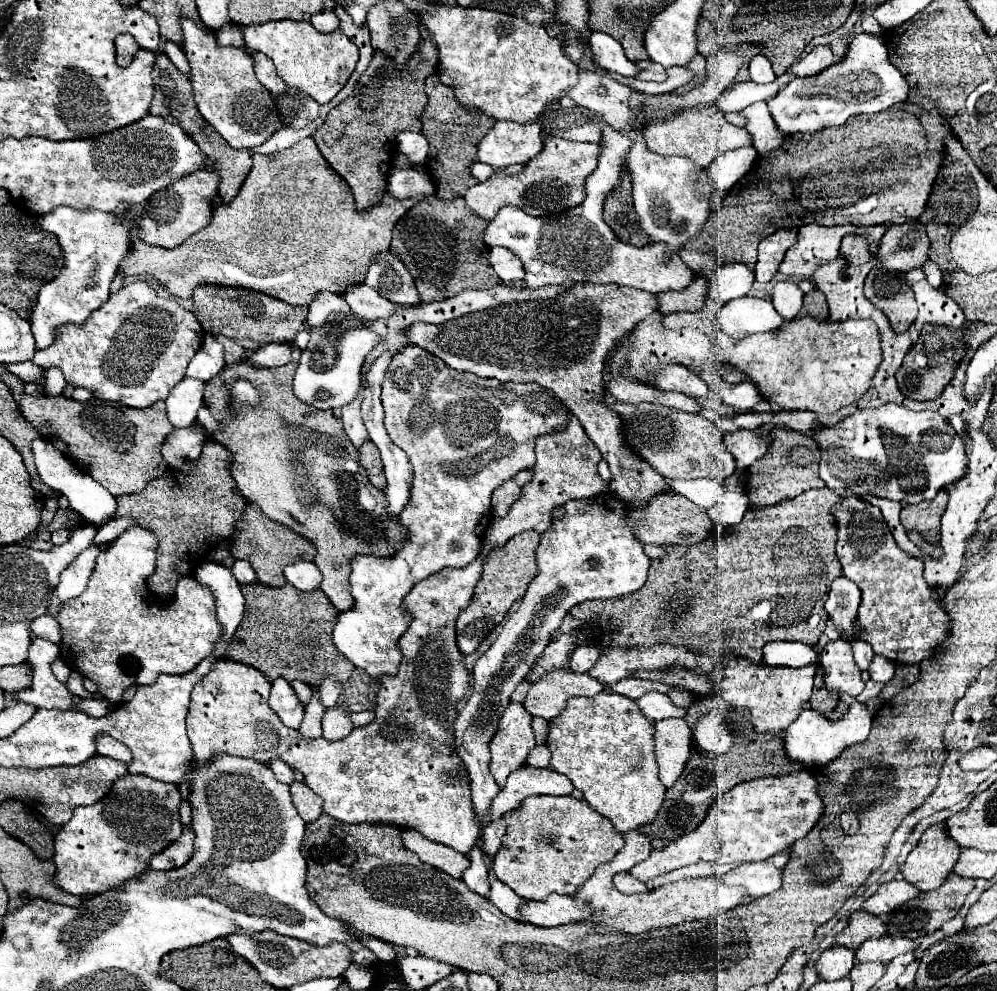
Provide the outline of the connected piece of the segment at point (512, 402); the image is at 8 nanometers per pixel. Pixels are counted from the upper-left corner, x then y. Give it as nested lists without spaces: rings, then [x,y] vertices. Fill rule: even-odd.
[[[407,346],[403,352],[393,356],[383,380],[381,400],[385,408],[387,434],[401,450],[405,450],[413,466],[409,502],[397,518],[397,522],[407,530],[407,538],[391,558],[353,556],[349,584],[355,604],[351,610],[339,612],[333,628],[333,644],[337,650],[371,678],[393,676],[399,670],[401,652],[397,642],[411,624],[411,616],[401,608],[401,602],[413,584],[443,568],[465,568],[475,560],[481,550],[481,536],[487,528],[485,524],[491,522],[493,490],[503,484],[503,480],[509,480],[509,476],[515,476],[519,470],[535,464],[533,442],[537,436],[553,432],[559,424],[567,424],[565,404],[539,384],[509,384],[507,390],[507,386],[501,386],[495,378],[479,378],[469,372],[457,372],[443,364],[441,358],[419,346]]]

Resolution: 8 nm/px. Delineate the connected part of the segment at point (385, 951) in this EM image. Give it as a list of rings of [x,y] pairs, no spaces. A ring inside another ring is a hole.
[[[361,936],[361,944],[367,946],[369,950],[373,950],[381,962],[395,962],[395,958],[397,958],[397,954],[395,954],[391,944],[381,942],[381,940],[373,938],[373,936]]]

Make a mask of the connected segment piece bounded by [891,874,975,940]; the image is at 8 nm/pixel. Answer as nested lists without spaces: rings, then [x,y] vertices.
[[[951,874],[943,886],[939,886],[937,890],[931,892],[923,892],[917,898],[909,900],[907,904],[903,904],[901,908],[891,912],[891,936],[905,936],[905,938],[921,938],[925,934],[933,934],[935,930],[939,930],[947,920],[951,920],[961,906],[965,904],[967,894],[975,888],[975,880],[973,878],[961,878],[957,874]]]

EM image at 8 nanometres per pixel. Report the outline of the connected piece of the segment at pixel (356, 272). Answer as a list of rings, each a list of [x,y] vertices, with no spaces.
[[[303,138],[283,152],[269,156],[253,154],[251,158],[253,168],[247,174],[239,194],[231,204],[219,204],[213,208],[213,216],[201,232],[195,232],[189,236],[189,240],[169,250],[161,246],[149,246],[141,238],[133,238],[133,248],[121,262],[117,274],[149,276],[169,294],[179,298],[191,298],[191,292],[197,284],[219,284],[251,288],[287,304],[309,306],[317,292],[325,290],[333,294],[345,294],[349,286],[363,284],[373,256],[377,252],[389,250],[397,220],[423,198],[417,196],[409,200],[395,200],[385,192],[377,206],[369,208],[367,212],[357,212],[351,188],[333,168],[329,168],[313,138]]]

